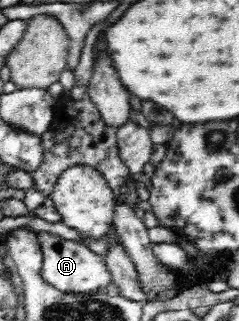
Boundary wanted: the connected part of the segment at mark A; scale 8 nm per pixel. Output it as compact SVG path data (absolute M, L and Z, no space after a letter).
M41 232L38 241L42 249L41 277L45 283L55 286L63 293L95 294L102 291L111 282L109 268L104 258L85 244L58 235Z

